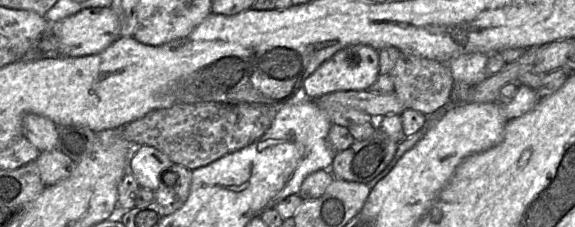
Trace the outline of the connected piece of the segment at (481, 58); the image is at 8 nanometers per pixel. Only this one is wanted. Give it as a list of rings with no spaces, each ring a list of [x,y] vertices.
[[[480,52],[459,54],[447,62],[454,83],[475,86],[486,79],[486,65],[489,55]]]

